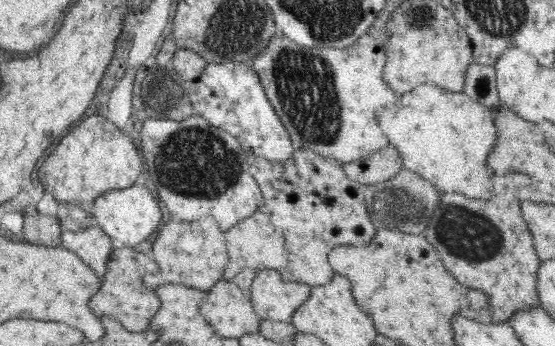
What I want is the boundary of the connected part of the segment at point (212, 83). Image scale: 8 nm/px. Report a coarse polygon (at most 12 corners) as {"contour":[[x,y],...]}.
{"contour":[[206,64],[193,114],[250,159],[296,147],[250,64]]}

